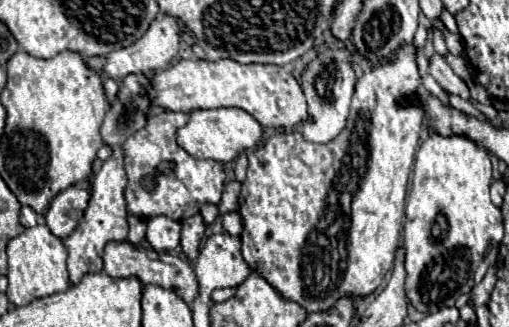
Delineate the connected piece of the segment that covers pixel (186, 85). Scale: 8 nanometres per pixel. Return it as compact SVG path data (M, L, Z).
M180 59L176 65L154 71L150 75L150 103L168 111L182 111L190 113L194 109L216 109L216 107L238 107L250 113L260 125L264 127L282 127L292 129L298 123L304 123L308 119L308 107L304 93L298 85L298 81L278 65L242 65L230 59L220 61L204 61L204 59Z

